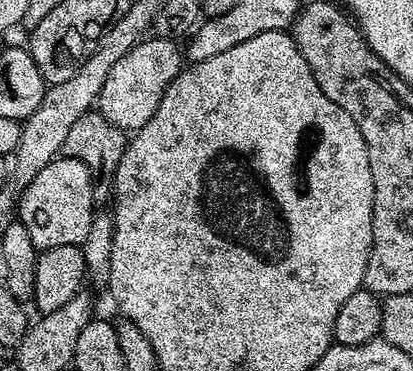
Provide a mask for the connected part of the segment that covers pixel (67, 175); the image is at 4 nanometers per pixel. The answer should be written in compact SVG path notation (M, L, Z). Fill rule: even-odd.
M59 157L44 165L32 185L28 185L16 204L16 219L28 229L34 246L39 249L60 245L81 245L88 237L96 206L96 184L84 161Z

